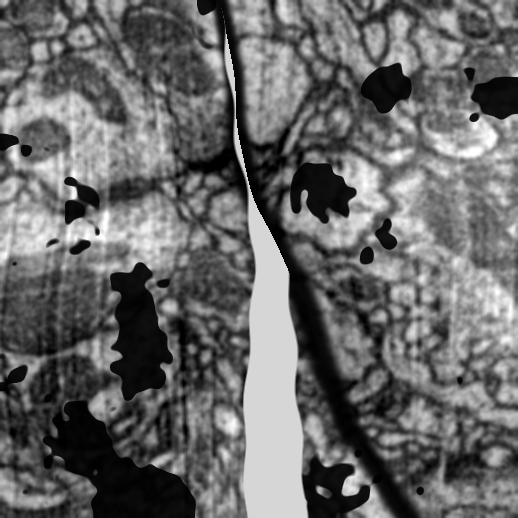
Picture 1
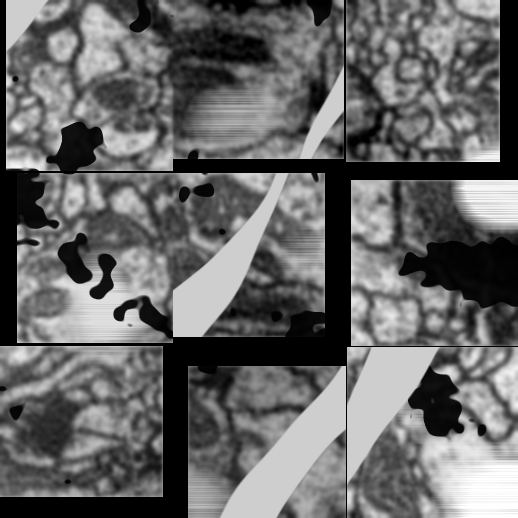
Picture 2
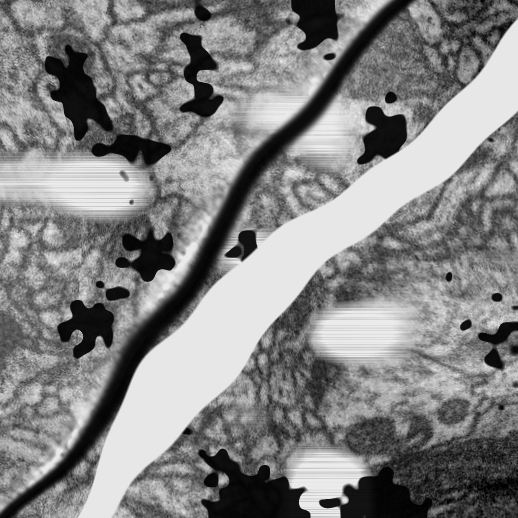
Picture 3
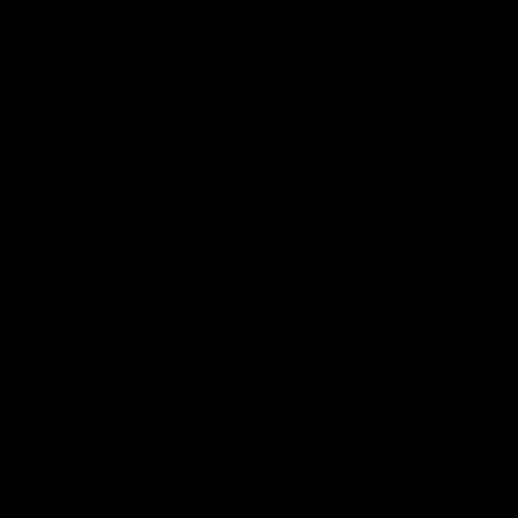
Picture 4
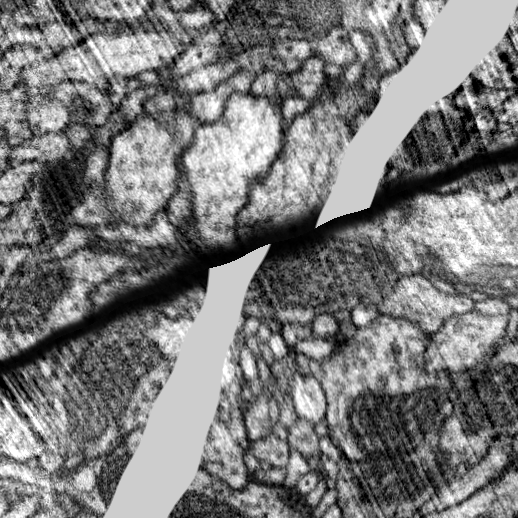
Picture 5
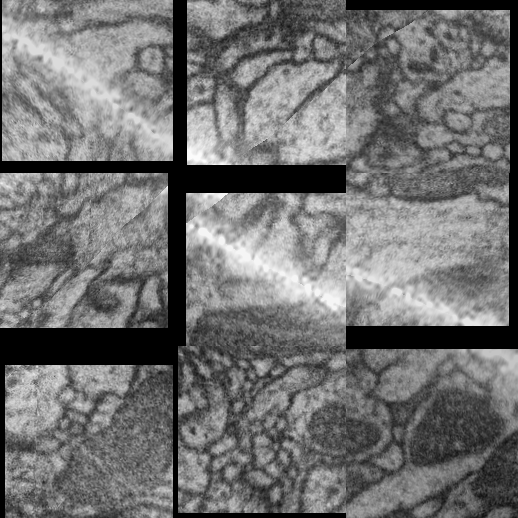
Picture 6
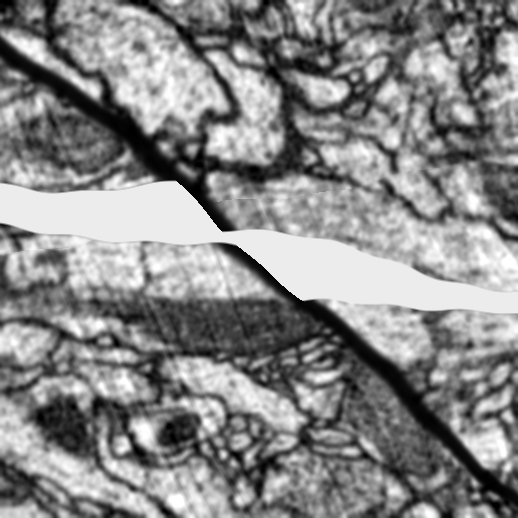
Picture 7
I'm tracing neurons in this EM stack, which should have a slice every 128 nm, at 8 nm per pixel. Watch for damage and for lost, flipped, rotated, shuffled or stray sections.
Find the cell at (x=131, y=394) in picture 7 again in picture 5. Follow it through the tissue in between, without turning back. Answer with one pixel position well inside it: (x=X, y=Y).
(x=465, y=338)

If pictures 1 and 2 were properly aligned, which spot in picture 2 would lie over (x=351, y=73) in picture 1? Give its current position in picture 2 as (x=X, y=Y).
(x=36, y=86)

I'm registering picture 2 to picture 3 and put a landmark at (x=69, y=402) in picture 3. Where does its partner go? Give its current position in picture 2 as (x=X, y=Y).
(x=141, y=399)

